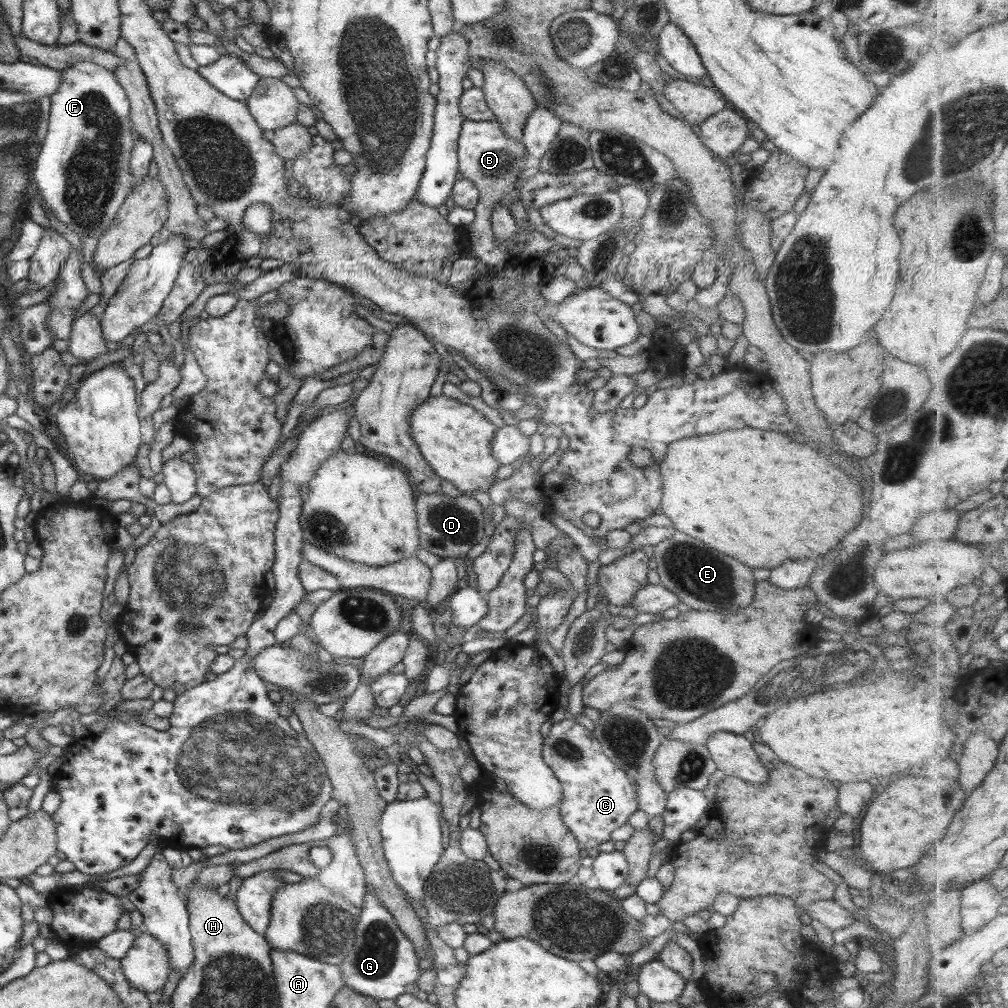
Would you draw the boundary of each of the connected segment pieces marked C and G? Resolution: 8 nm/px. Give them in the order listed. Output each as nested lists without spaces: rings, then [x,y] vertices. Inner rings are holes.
[[[561,720],[553,723],[546,737],[543,737],[542,759],[561,785],[558,812],[567,830],[575,837],[580,849],[591,849],[601,842],[610,840],[610,834],[626,823],[627,818],[638,810],[637,795],[627,776],[601,752],[600,744],[592,732],[580,726],[576,720]]]
[[[365,887],[359,919],[355,926],[352,950],[348,951],[340,968],[344,985],[361,996],[377,1000],[393,1000],[399,994],[416,992],[416,983],[421,970],[417,967],[418,958],[412,942],[399,930],[391,913],[380,905],[371,887]]]

